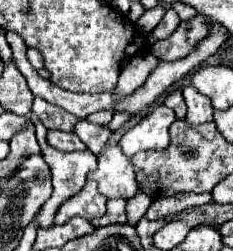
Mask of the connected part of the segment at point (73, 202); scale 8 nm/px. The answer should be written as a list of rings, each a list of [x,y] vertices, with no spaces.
[[[87,181],[85,187],[73,195],[71,199],[67,199],[57,215],[55,215],[55,225],[63,225],[65,221],[69,221],[73,215],[79,215],[79,217],[85,217],[87,221],[93,221],[97,217],[103,217],[105,213],[105,203],[107,203],[107,197],[103,197],[99,191],[97,191],[97,185],[95,181]]]

